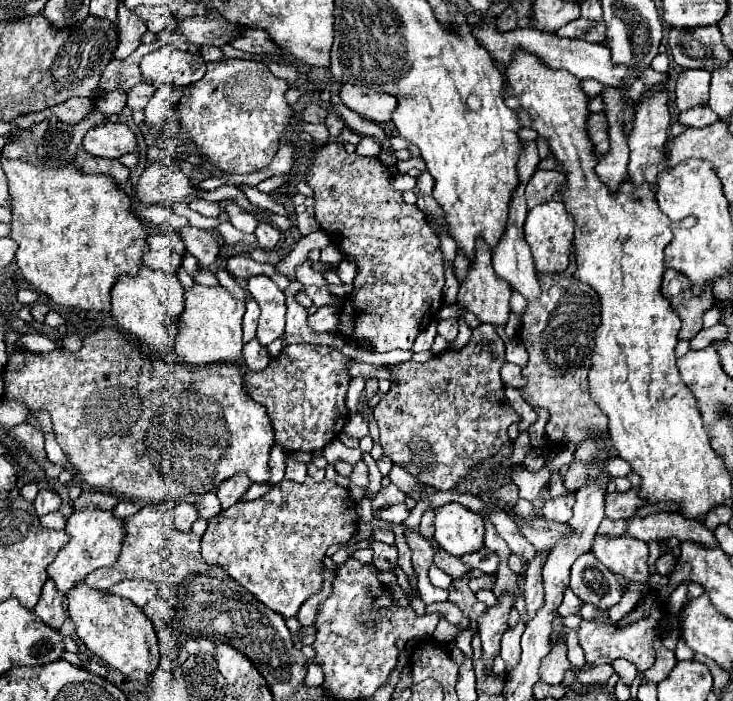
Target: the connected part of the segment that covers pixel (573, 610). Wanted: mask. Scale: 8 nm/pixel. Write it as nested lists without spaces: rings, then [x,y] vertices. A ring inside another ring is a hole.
[[[567,586],[567,592],[563,594],[563,600],[561,600],[561,604],[559,604],[559,614],[561,614],[562,617],[579,614],[581,606],[583,606],[583,602],[581,602],[581,600],[571,592],[571,588]]]

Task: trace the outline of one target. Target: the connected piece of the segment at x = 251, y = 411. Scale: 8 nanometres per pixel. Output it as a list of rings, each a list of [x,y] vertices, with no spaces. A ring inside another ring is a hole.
[[[99,330],[95,334],[91,334],[89,338],[83,340],[83,348],[79,352],[67,352],[67,350],[53,350],[49,354],[39,354],[39,352],[29,352],[29,350],[17,350],[11,352],[7,366],[1,372],[1,380],[5,384],[5,392],[3,398],[5,402],[17,400],[23,402],[29,410],[25,424],[31,424],[35,428],[39,428],[37,422],[37,414],[39,412],[47,412],[51,422],[53,422],[53,434],[59,442],[59,446],[63,448],[63,452],[69,456],[71,464],[77,468],[77,472],[81,474],[81,478],[95,488],[107,488],[109,492],[115,492],[127,500],[139,500],[139,502],[161,502],[161,500],[181,500],[187,494],[203,494],[209,490],[215,490],[223,480],[243,472],[247,474],[253,482],[265,482],[269,480],[269,452],[271,446],[275,444],[273,440],[273,428],[271,428],[271,420],[267,416],[267,412],[261,408],[261,404],[251,402],[251,398],[247,398],[247,394],[243,392],[243,372],[237,364],[209,364],[209,366],[189,366],[189,364],[173,364],[169,366],[169,362],[165,360],[149,360],[141,354],[141,350],[137,348],[135,340],[125,340],[129,336],[117,332],[117,330]]]

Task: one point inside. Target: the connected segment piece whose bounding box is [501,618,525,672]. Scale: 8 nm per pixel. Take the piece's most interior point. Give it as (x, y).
(510, 644)

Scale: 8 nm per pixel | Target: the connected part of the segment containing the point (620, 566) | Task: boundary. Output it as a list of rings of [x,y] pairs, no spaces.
[[[595,536],[591,552],[617,576],[639,582],[649,580],[647,572],[649,546],[643,540],[635,540],[631,536],[621,536],[621,538]]]

